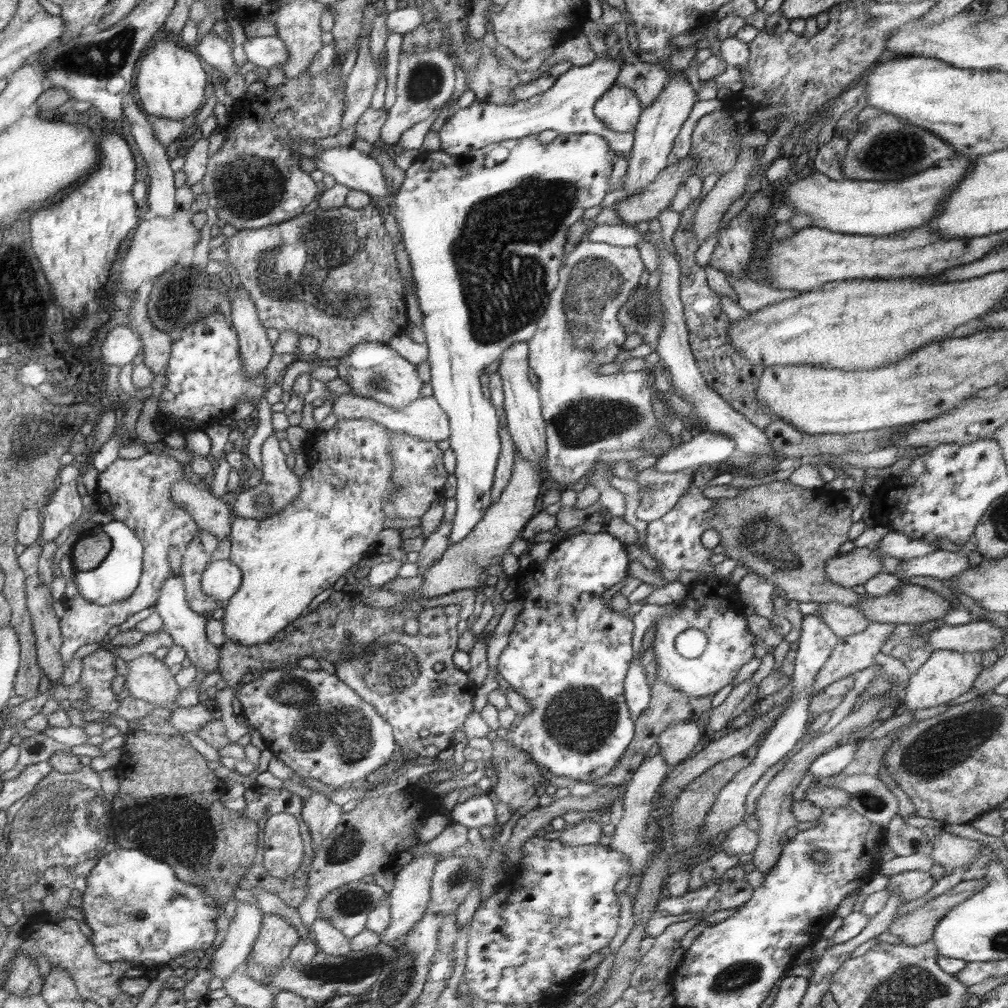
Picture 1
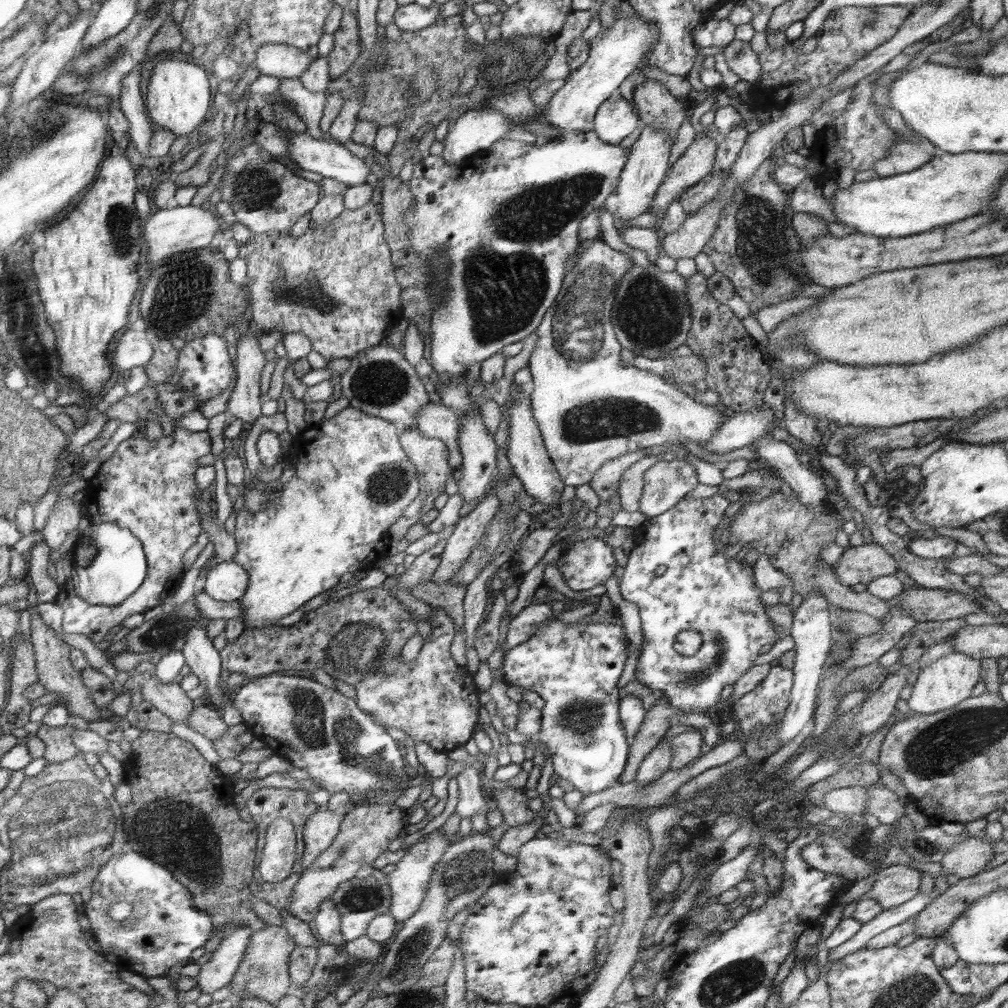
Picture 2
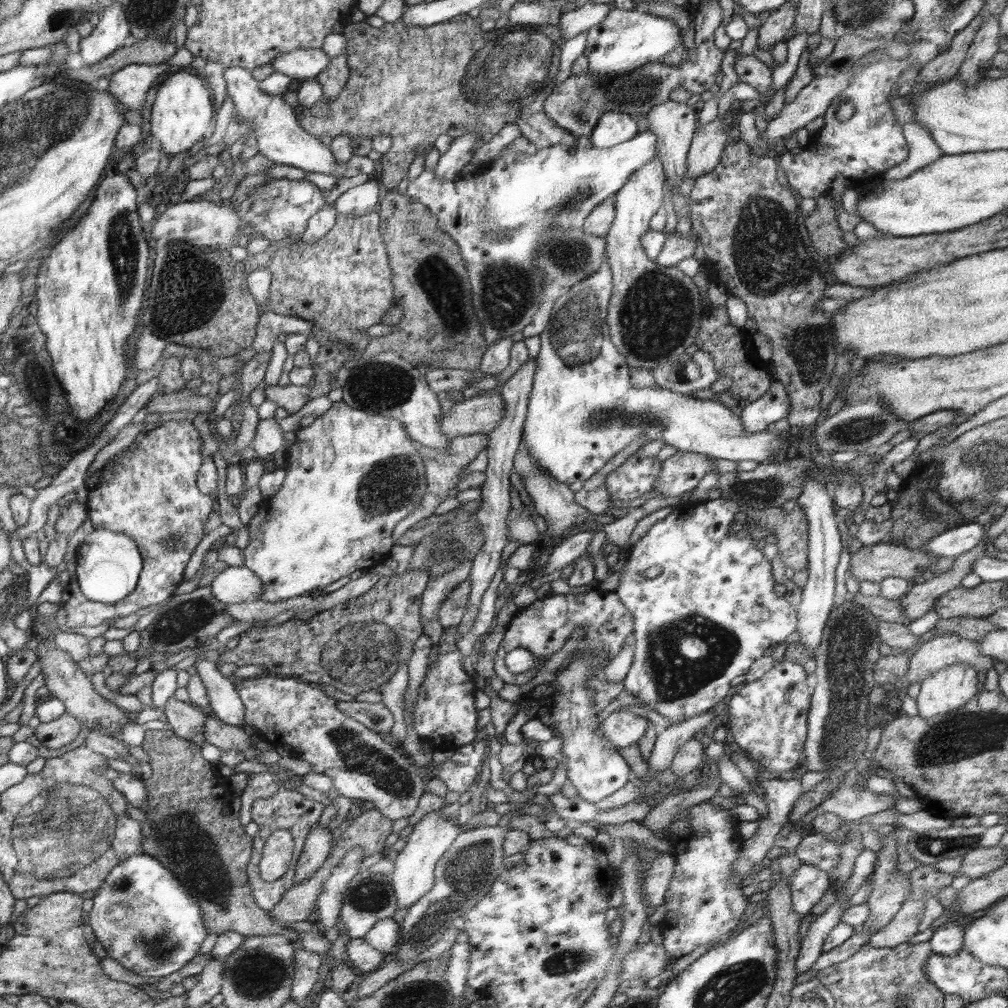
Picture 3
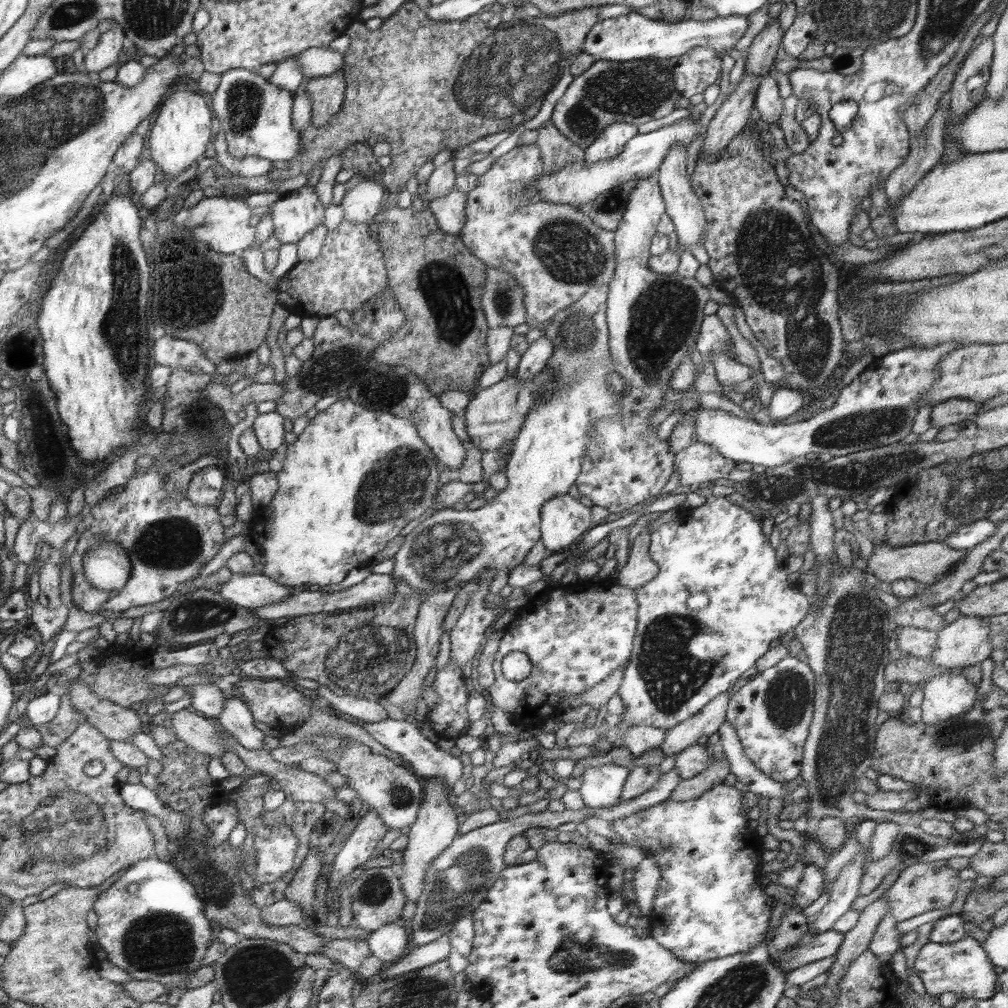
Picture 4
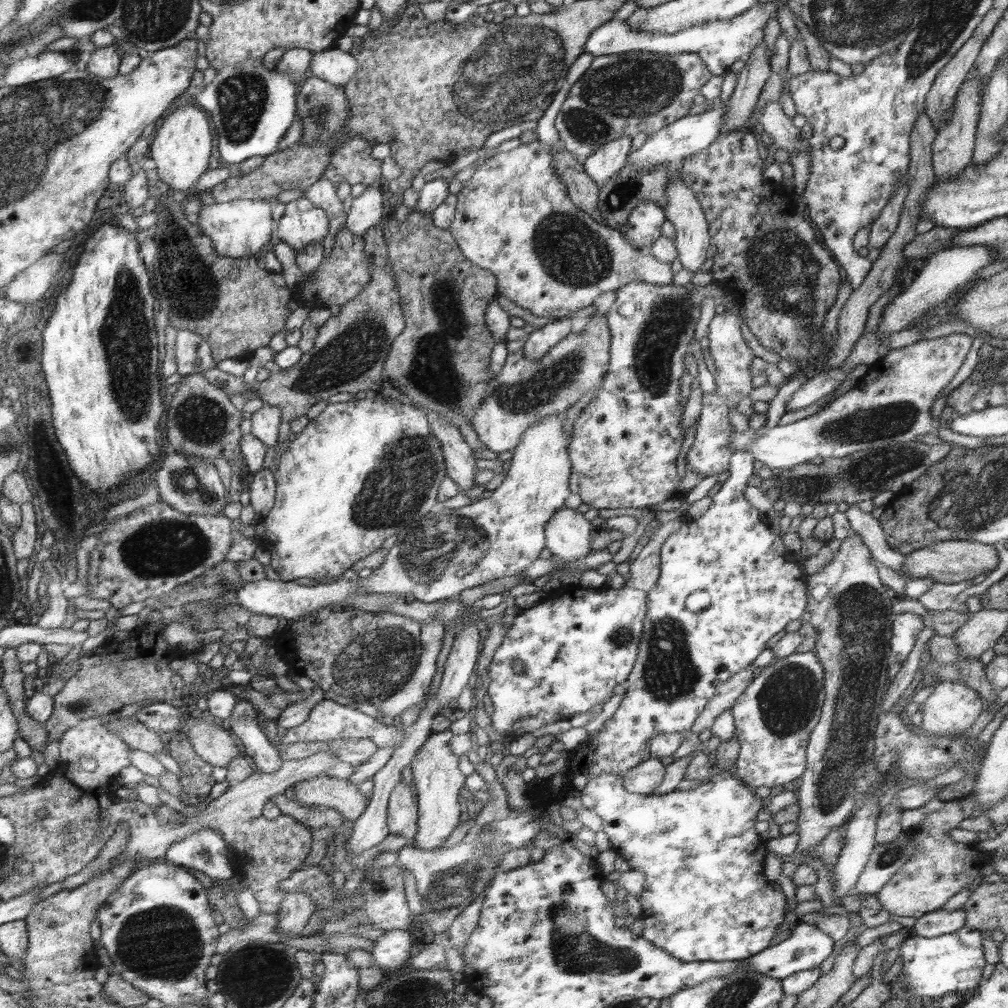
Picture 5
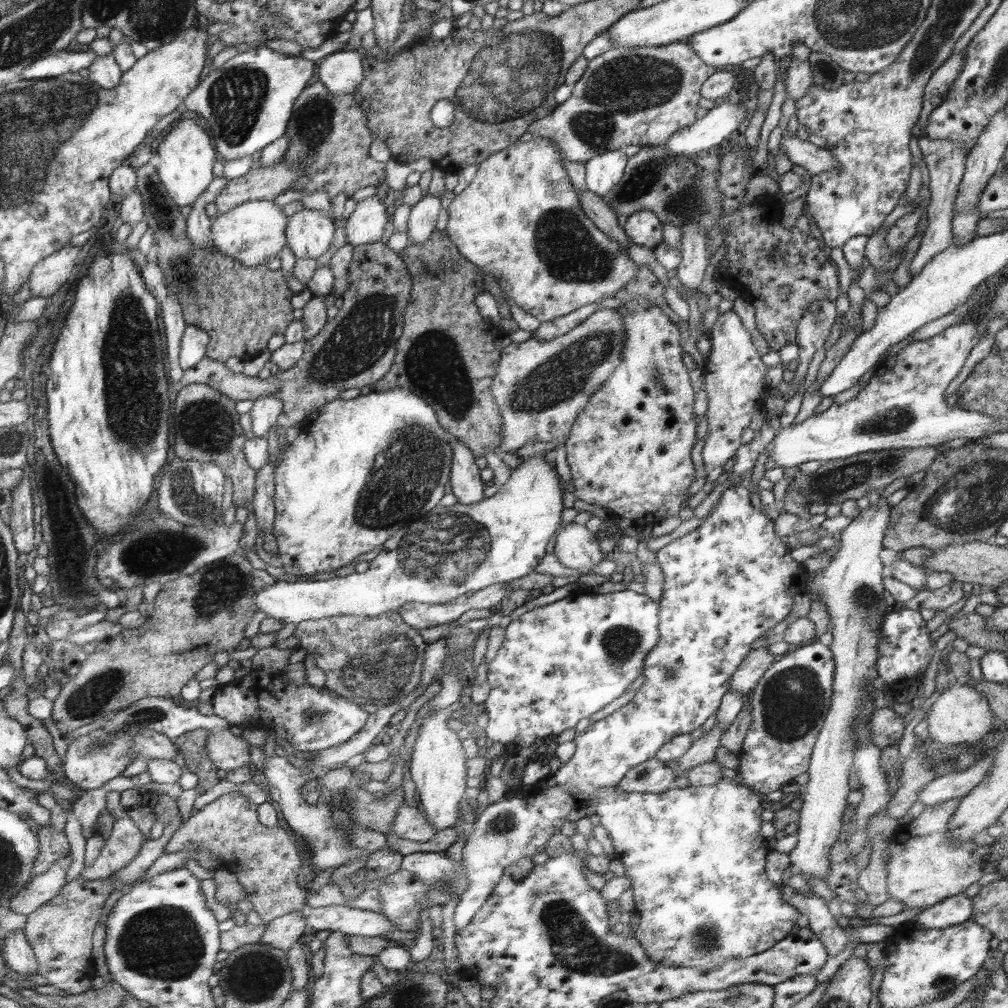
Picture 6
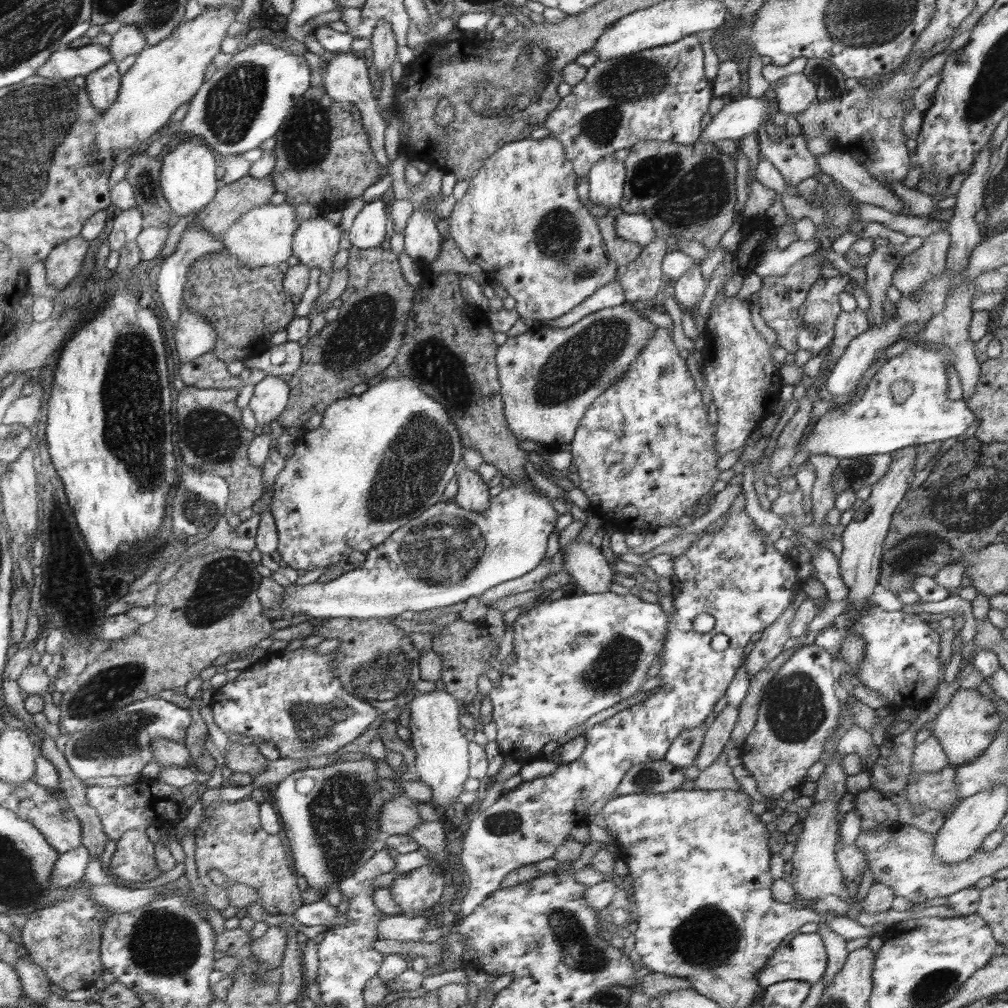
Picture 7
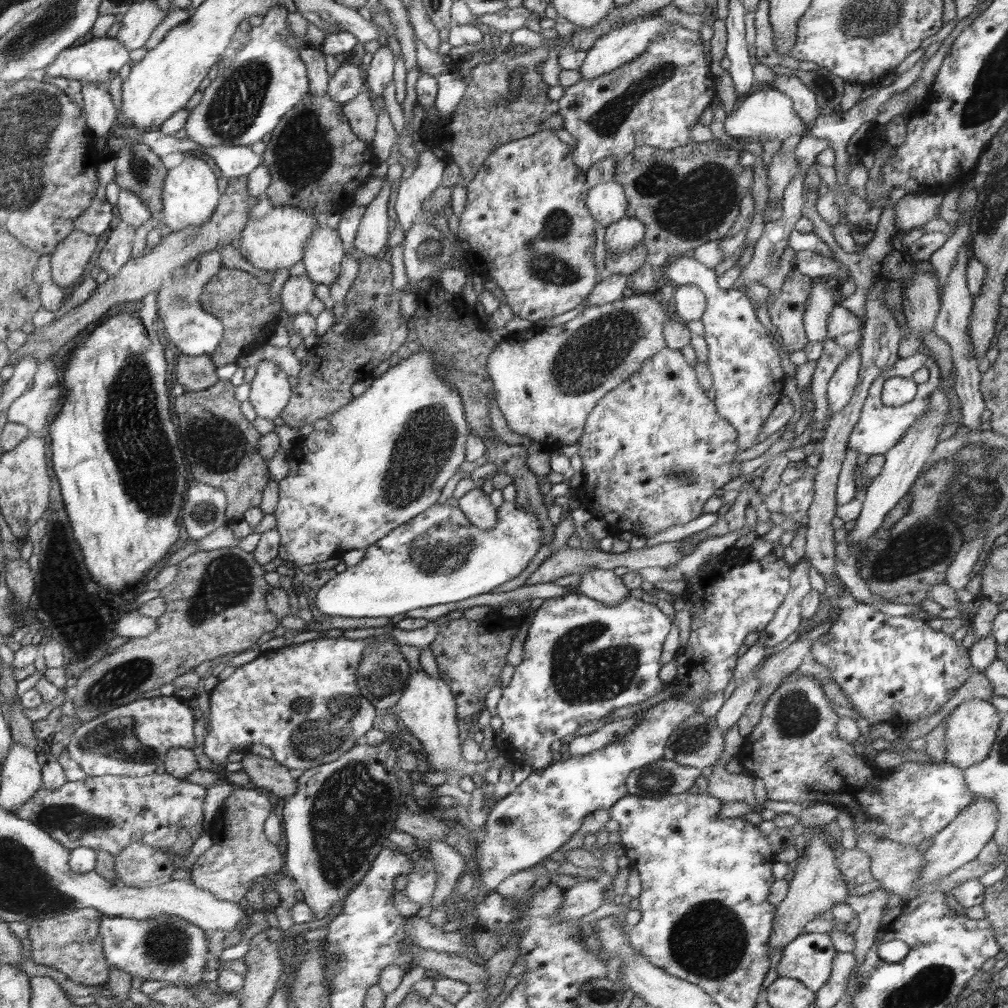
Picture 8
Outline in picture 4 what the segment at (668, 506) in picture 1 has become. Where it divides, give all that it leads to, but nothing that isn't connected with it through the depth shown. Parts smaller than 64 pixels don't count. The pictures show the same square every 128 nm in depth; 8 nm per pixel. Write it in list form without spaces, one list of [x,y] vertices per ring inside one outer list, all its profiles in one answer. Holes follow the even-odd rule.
[[[694,441],[688,448],[677,452],[680,490],[695,489],[704,482],[713,483],[721,478],[734,482],[746,481],[749,473],[738,470],[736,461],[726,458],[713,446]]]

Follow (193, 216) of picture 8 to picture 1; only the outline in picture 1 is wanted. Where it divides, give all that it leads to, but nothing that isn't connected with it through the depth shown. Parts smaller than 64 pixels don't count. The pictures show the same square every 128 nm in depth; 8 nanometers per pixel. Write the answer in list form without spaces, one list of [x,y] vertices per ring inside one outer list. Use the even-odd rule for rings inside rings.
[[[160,40],[147,50],[138,65],[134,88],[140,98],[140,106],[148,115],[161,116],[182,121],[186,116],[196,116],[194,112],[203,108],[206,102],[206,70],[202,68],[200,55],[178,48],[172,40]]]

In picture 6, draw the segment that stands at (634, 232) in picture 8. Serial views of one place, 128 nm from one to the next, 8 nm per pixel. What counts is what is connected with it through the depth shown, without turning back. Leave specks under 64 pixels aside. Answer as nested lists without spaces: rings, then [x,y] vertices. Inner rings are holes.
[[[650,210],[630,215],[623,230],[631,242],[652,250],[664,241],[664,222]]]

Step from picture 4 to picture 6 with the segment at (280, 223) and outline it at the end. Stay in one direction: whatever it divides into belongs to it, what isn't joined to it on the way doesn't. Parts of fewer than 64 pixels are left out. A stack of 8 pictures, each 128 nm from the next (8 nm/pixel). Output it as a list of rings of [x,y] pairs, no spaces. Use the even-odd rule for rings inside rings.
[[[303,208],[290,216],[288,249],[296,259],[318,259],[332,248],[334,222],[324,212]]]

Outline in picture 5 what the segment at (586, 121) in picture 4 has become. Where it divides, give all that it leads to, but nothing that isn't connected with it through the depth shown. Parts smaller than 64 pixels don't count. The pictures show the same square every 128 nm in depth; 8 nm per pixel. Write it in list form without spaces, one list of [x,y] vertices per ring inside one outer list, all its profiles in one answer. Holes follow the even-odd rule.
[[[638,51],[633,53],[611,54],[594,57],[589,69],[573,85],[570,86],[571,89],[569,89],[566,101],[564,101],[560,111],[557,114],[554,126],[558,131],[560,142],[565,150],[568,152],[573,152],[575,157],[580,162],[583,162],[583,160],[586,160],[586,158],[597,150],[599,146],[605,145],[607,142],[612,142],[613,140],[622,138],[623,136],[634,137],[639,132],[644,132],[644,134],[647,135],[654,134],[655,132],[658,132],[660,129],[664,128],[666,125],[669,125],[671,122],[688,116],[694,96],[698,96],[698,94],[700,94],[700,88],[702,88],[702,86],[704,86],[704,84],[706,84],[706,82],[708,82],[708,80],[710,80],[713,76],[714,74],[709,70],[707,63],[701,58],[701,55],[694,53],[678,53],[669,55],[657,52]]]

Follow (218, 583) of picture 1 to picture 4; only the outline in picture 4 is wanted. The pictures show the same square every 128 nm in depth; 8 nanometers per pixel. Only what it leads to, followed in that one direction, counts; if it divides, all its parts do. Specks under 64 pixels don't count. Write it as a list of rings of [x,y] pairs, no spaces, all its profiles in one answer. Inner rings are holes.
[[[234,572],[218,593],[238,606],[257,609],[274,605],[289,597],[293,591],[292,587],[284,586],[264,574]]]

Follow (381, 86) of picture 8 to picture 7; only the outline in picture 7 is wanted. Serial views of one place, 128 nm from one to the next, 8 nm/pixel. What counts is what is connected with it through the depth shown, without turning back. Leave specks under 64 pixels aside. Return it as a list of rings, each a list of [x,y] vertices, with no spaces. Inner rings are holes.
[[[387,20],[377,22],[375,31],[370,38],[372,54],[374,54],[372,62],[374,62],[376,72],[384,73],[394,64],[394,58],[397,56],[398,39]]]

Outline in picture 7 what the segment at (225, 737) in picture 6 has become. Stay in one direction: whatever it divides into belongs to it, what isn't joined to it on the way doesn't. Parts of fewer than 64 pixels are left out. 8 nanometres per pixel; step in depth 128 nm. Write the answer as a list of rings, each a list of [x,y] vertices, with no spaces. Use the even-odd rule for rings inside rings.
[[[229,742],[229,749],[224,751],[224,764],[232,772],[248,774],[252,777],[266,769],[268,760],[259,752],[259,748],[250,744],[243,746],[242,742]]]

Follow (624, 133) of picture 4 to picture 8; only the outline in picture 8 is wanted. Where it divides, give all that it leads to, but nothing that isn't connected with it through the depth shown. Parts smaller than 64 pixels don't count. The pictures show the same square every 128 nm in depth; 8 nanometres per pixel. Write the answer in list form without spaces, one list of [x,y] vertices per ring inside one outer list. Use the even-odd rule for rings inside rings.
[[[613,180],[594,185],[586,196],[586,203],[594,218],[605,229],[628,215],[625,187]]]

